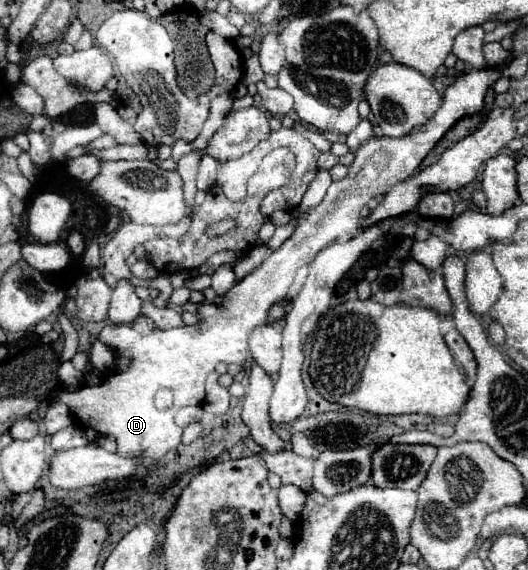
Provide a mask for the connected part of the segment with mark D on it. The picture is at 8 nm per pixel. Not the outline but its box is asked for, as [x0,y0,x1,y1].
[49,63,505,467]

